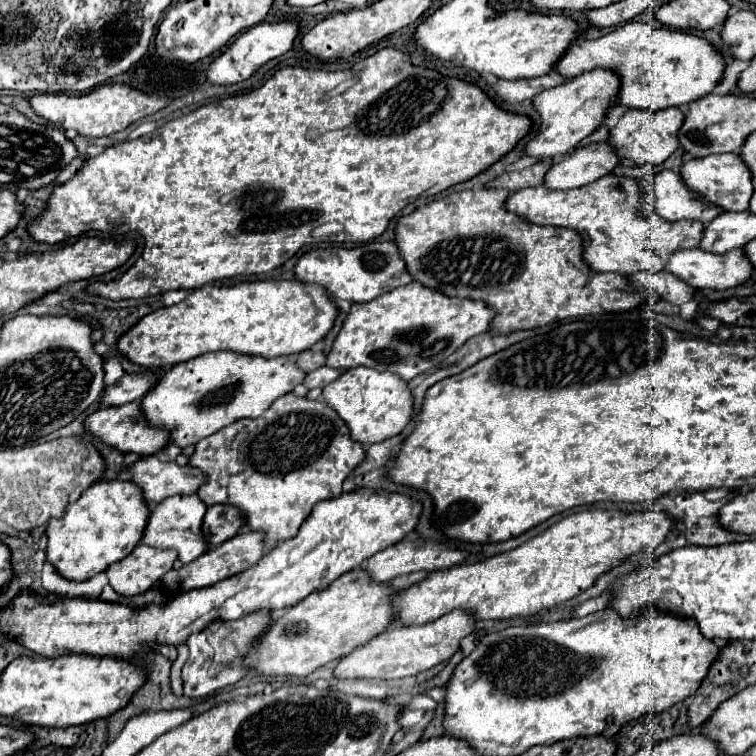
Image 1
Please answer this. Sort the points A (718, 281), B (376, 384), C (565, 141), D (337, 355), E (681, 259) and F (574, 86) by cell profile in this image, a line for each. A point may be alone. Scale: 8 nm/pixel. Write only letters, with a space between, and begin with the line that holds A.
A E
B
C F
D

